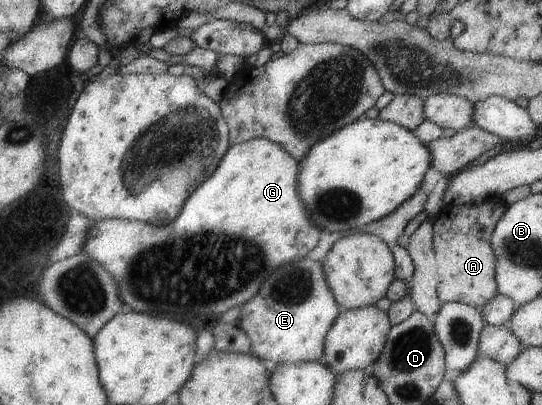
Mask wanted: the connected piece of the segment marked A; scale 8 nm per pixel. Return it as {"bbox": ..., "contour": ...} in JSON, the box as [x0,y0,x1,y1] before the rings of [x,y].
{"bbox":[433,197,507,309],"contour":[[[492,197],[479,203],[453,206],[448,214],[436,216],[433,222],[433,245],[439,266],[437,289],[441,303],[454,301],[480,309],[499,293],[491,236],[497,220],[507,208],[502,198]]]}

